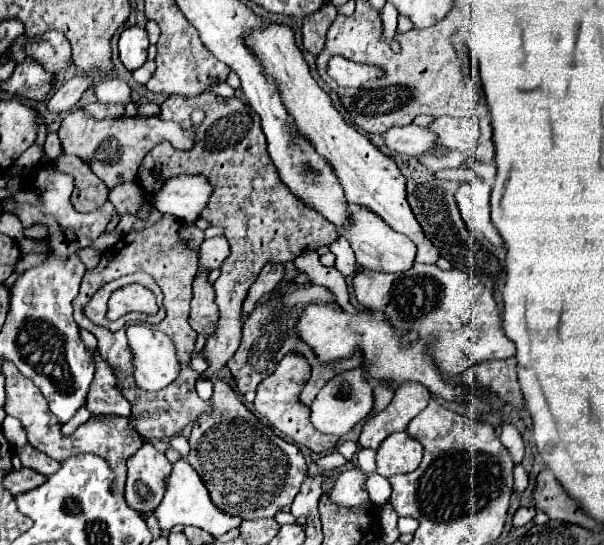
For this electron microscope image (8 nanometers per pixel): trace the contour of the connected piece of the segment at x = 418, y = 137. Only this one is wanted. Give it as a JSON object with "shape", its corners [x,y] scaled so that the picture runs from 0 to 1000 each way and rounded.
{"shape":[[[685,228],[639,239],[632,253],[649,283],[669,286],[692,286],[699,279],[709,279],[722,264],[722,250],[709,235],[695,235]]]}

